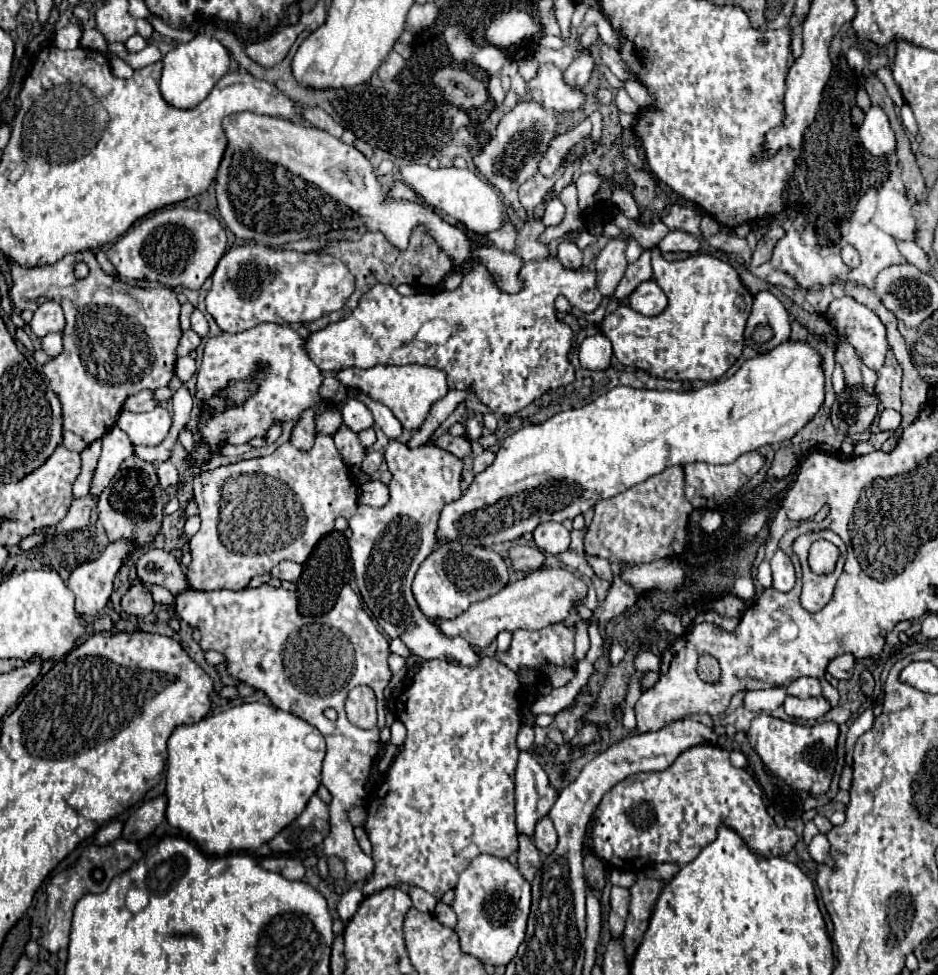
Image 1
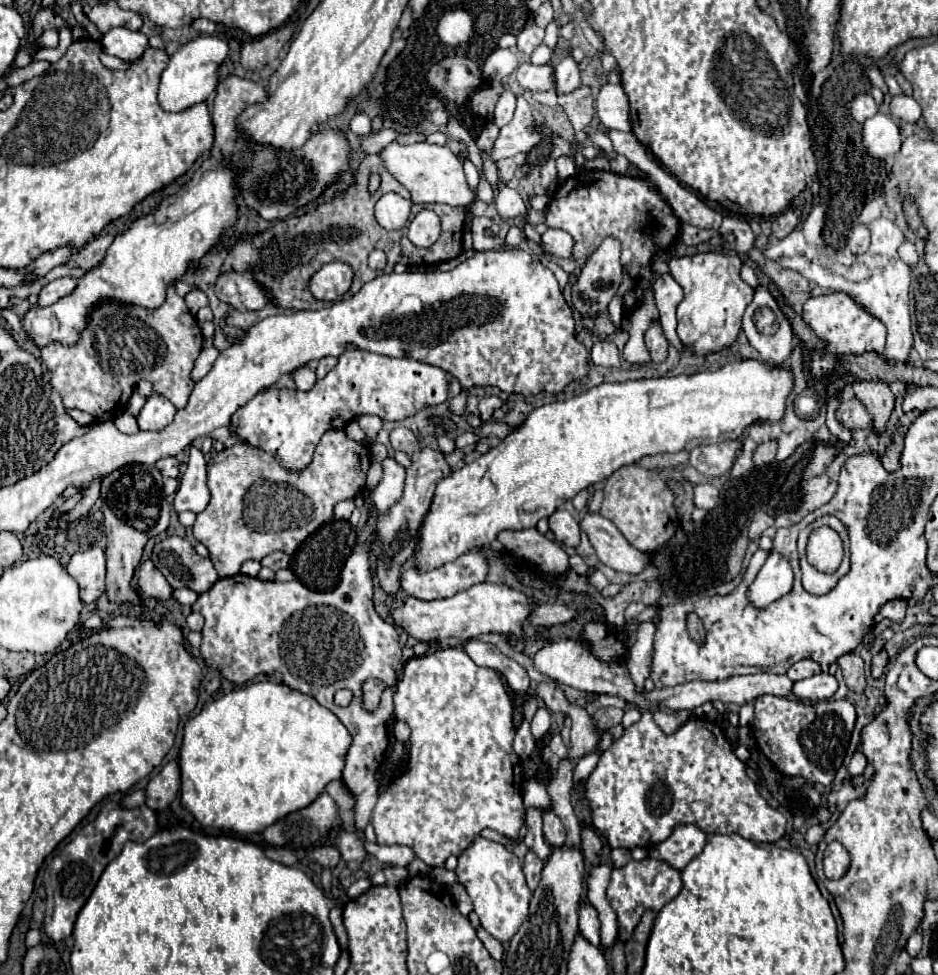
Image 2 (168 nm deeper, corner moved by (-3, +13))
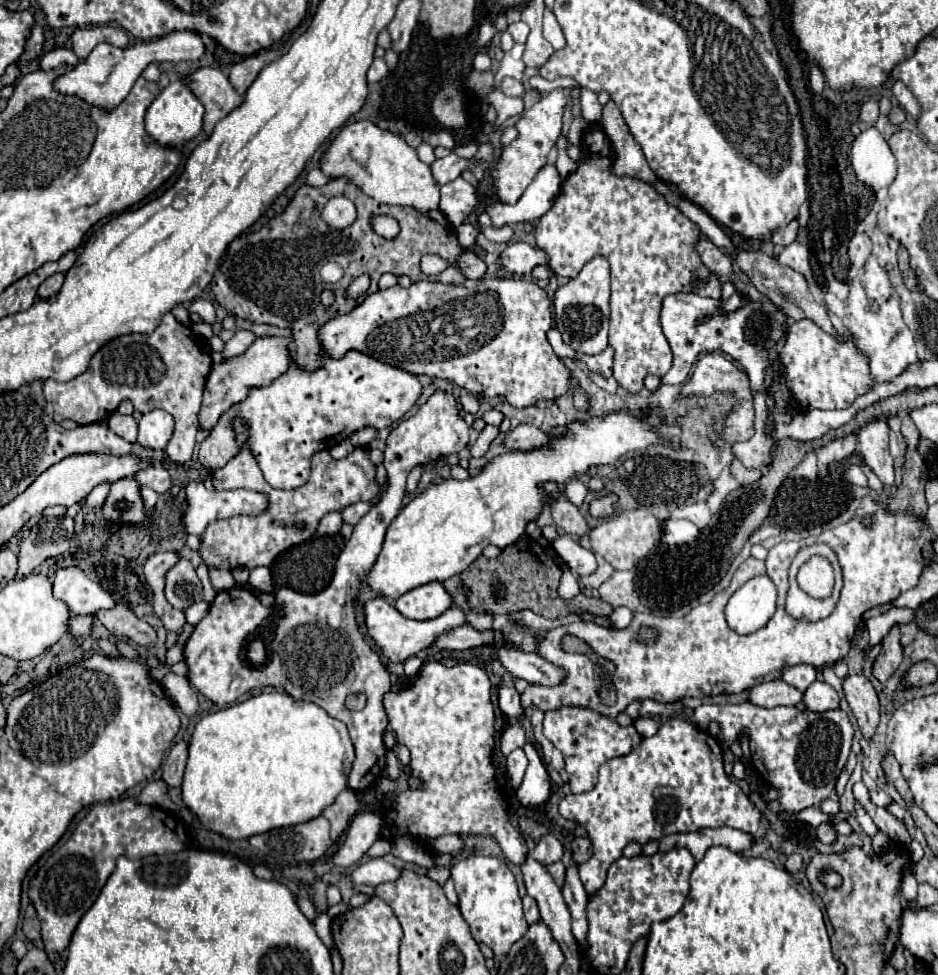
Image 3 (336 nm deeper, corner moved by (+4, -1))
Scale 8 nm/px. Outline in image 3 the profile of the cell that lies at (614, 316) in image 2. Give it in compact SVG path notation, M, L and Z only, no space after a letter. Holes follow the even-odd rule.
M610 345L602 353L598 353L594 357L588 357L588 355L582 357L582 361L588 365L588 369L602 375L602 377L612 375L612 359L614 359L614 349Z

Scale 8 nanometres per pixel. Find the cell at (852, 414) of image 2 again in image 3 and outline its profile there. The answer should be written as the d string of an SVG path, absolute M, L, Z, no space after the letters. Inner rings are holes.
M850 433L850 435L842 437L842 439L834 439L828 445L820 447L816 451L816 455L818 455L818 473L820 475L826 475L826 467L830 463L842 461L842 459L850 457L854 453L854 449L856 449L856 443L858 443L856 433Z

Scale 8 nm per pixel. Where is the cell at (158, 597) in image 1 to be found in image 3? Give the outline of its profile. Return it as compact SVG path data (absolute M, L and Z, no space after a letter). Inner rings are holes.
M200 601L200 603L190 605L190 607L186 609L186 621L188 621L190 625L196 625L196 623L208 613L208 609L210 609L210 605L208 605L206 601Z

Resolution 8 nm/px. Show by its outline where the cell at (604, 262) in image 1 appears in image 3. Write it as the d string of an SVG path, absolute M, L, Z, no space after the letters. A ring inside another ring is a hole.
M594 257L582 271L560 287L554 295L554 315L556 329L562 333L564 341L572 345L574 351L584 355L598 355L608 345L608 299L610 299L610 263L608 259Z

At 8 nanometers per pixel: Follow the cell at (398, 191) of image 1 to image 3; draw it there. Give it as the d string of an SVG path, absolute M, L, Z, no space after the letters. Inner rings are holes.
M340 177L324 187L310 187L310 185L300 187L282 215L274 217L258 233L252 235L244 233L236 237L230 243L218 271L214 273L210 289L216 301L226 311L230 311L240 319L252 323L288 327L294 335L294 343L296 343L294 361L298 363L298 367L302 367L302 371L318 371L322 369L322 359L320 359L316 333L326 321L330 321L336 315L350 313L358 305L354 303L354 299L346 297L346 291L350 283L362 273L368 273L372 279L366 295L378 289L378 279L382 277L382 273L392 273L396 277L408 275L412 281L428 281L428 279L440 283L464 281L462 273L456 267L448 267L440 275L430 275L430 277L424 275L420 271L420 257L426 253L436 253L446 261L454 261L462 253L462 247L456 239L456 229L450 227L448 219L440 211L418 213L412 207L382 205L370 199L350 179ZM334 195L344 195L350 201L354 201L354 205L358 207L358 219L350 227L340 231L332 231L322 221L322 209L328 203L328 199L332 199ZM372 213L388 213L396 217L400 223L400 235L392 241L386 241L378 237L374 231L370 231L368 217ZM328 261L336 261L344 269L342 281L338 281L332 287L320 277L320 267ZM322 289L332 289L336 293L336 301L328 309L322 307L320 303Z

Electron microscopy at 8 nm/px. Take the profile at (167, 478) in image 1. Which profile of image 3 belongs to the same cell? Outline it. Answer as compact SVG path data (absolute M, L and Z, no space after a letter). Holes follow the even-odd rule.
M150 465L150 467L142 469L140 473L136 473L136 481L144 487L154 489L156 493L164 493L172 487L170 473L162 465Z

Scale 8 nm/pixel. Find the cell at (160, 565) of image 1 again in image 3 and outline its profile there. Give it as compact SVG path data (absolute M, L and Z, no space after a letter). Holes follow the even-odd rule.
M180 557L178 563L166 573L166 599L180 611L204 599L202 583L196 577L192 563L184 557Z

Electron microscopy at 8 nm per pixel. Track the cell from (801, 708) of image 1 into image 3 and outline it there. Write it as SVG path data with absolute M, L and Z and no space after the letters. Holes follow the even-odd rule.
M814 681L814 683L804 691L802 705L804 705L808 711L824 713L824 711L830 711L830 709L836 709L836 707L838 707L838 693L836 693L828 683Z

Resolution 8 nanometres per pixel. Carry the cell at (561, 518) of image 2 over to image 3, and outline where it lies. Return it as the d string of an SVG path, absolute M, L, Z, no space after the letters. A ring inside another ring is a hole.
M560 533L554 541L552 541L554 551L562 557L562 561L576 571L580 577L582 575L590 575L596 571L596 559L592 551L582 549L576 541L572 541L566 533Z

